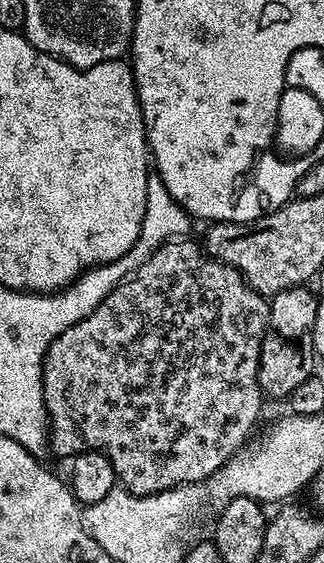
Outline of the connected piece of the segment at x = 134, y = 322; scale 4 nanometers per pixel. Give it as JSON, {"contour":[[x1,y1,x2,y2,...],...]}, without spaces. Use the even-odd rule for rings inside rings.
{"contour":[[181,237,163,243,138,270,133,271,127,279,123,279,123,281,109,293,102,301,102,305,98,305,98,309,94,309,94,313,90,313,90,317,86,317,82,321,70,325,70,329,66,329,66,333,62,333,58,336,50,345,50,349,44,358,44,400,46,401,46,409,48,410,48,442,50,444,50,451,53,451,56,455,65,455,65,457,81,455,84,451,101,451,103,455,110,457,110,465,114,465,114,473,116,474,119,486,130,492,131,495,157,495,163,491,170,490,172,487,187,487,189,483,204,483,211,479,215,471,219,471,229,459,233,458,233,456,245,446,243,443,247,441,248,434,251,433,252,426,255,425,256,418,260,415,260,399,262,400,262,392,260,389,260,382,258,381,258,369,260,368,260,350,262,349,262,341,264,340,264,331,268,327,269,300,255,291,255,289,246,282,244,276,241,275,239,271,228,266,227,263,222,263,219,259,205,253,199,242,191,243,190,240,191,238]]}

